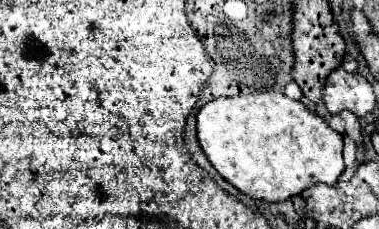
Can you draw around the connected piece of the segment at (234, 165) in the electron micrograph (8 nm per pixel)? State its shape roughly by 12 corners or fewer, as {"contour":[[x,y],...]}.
{"contour":[[284,93],[198,115],[212,167],[252,199],[334,185],[344,135]]}

